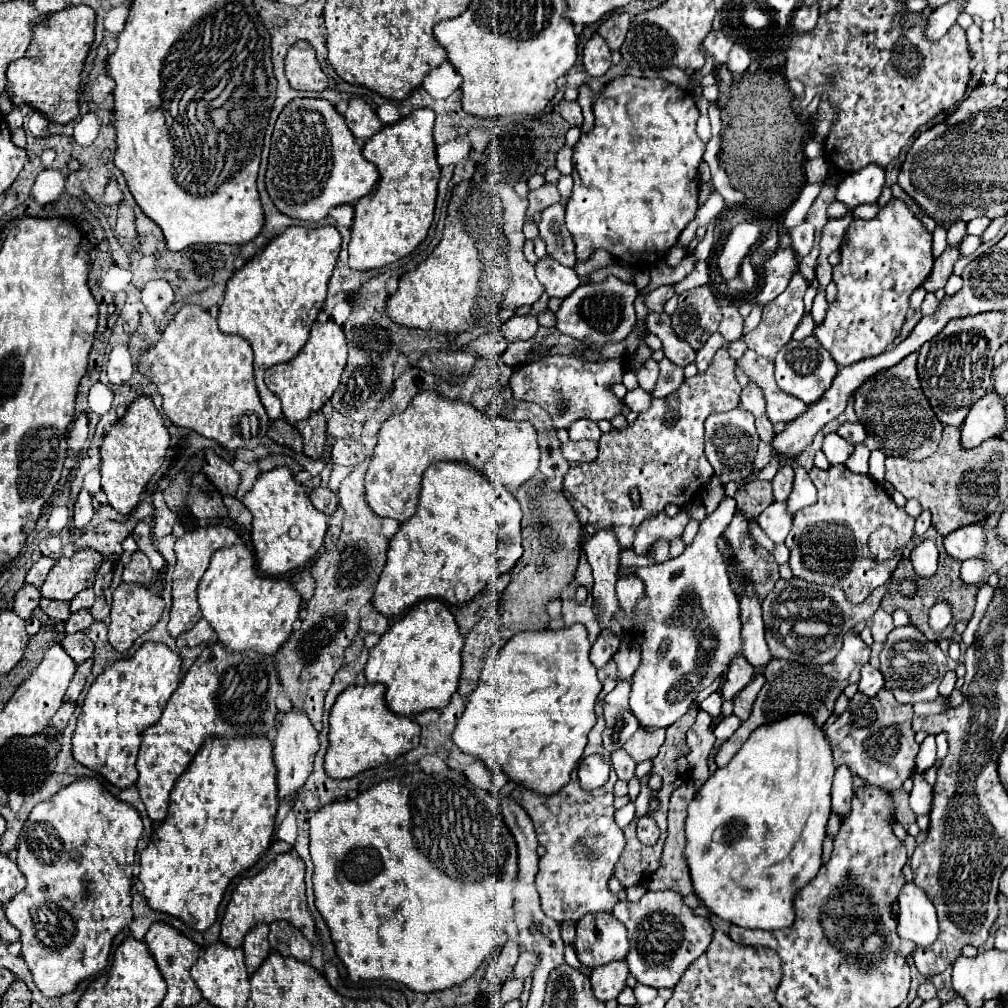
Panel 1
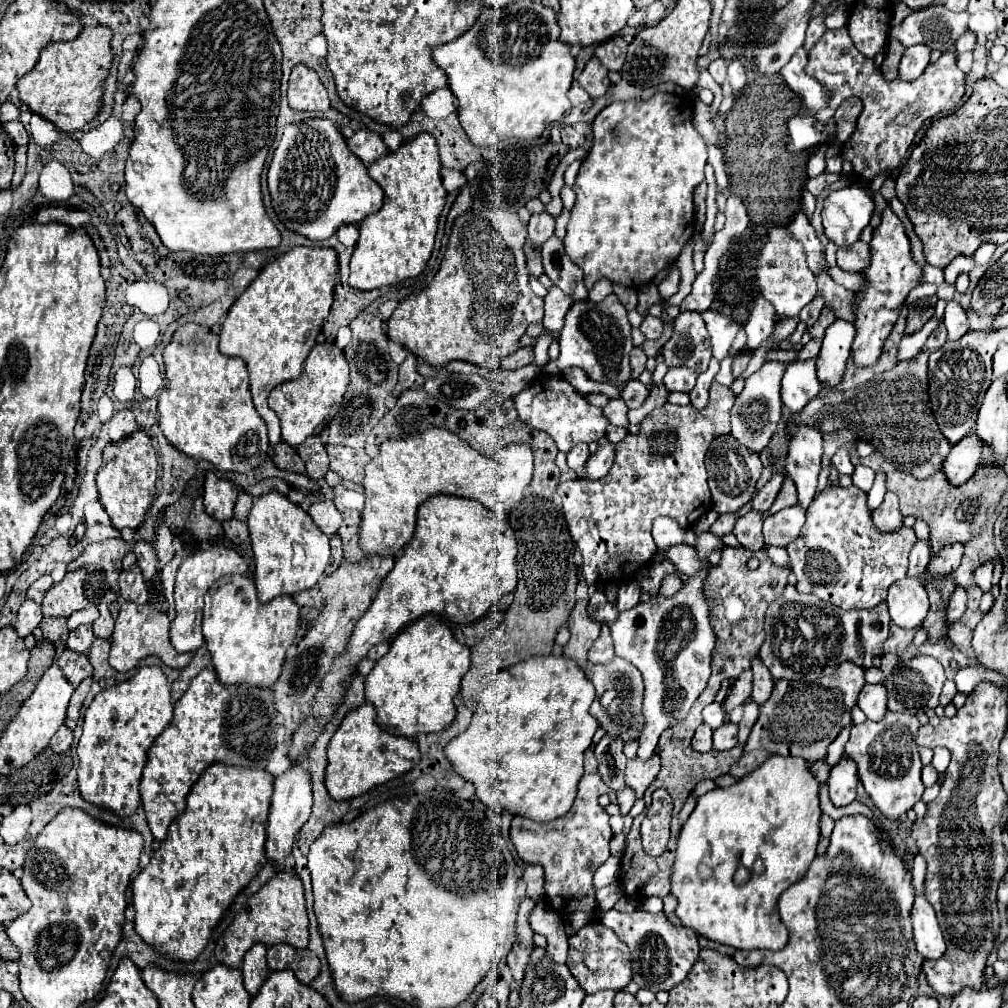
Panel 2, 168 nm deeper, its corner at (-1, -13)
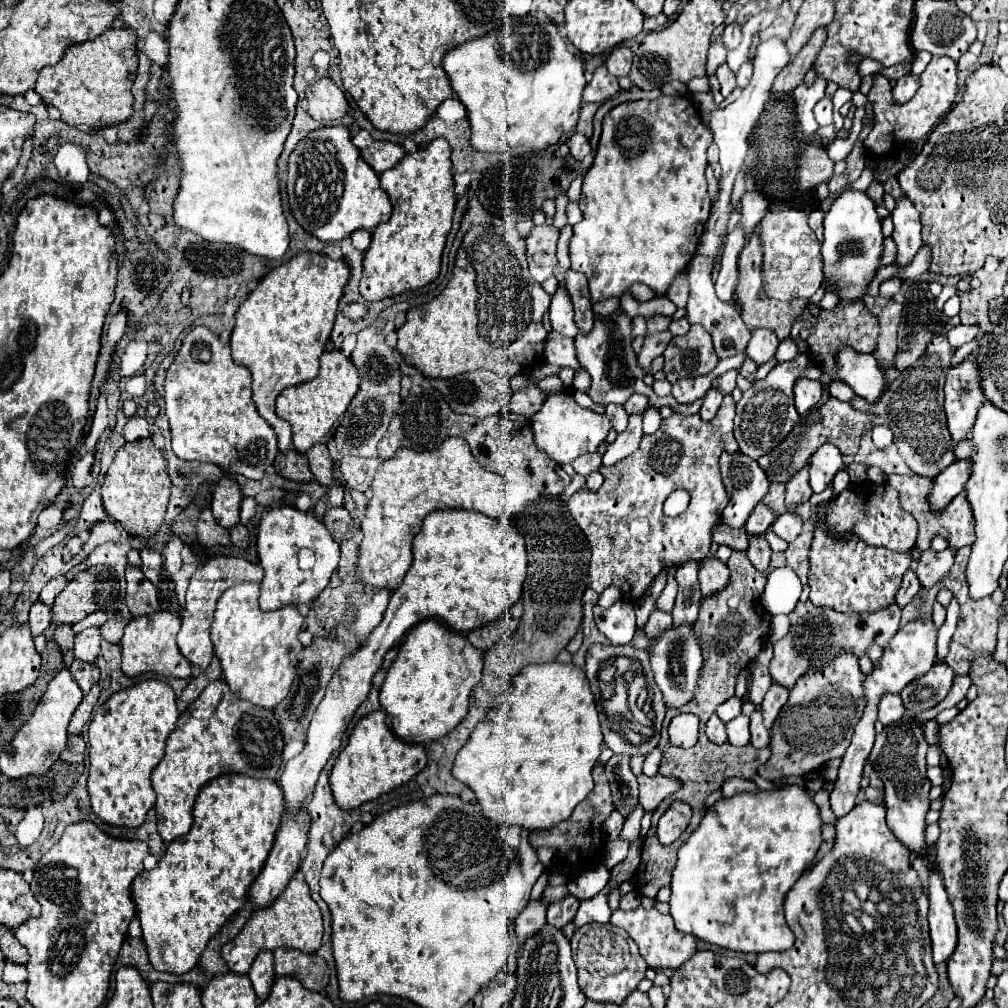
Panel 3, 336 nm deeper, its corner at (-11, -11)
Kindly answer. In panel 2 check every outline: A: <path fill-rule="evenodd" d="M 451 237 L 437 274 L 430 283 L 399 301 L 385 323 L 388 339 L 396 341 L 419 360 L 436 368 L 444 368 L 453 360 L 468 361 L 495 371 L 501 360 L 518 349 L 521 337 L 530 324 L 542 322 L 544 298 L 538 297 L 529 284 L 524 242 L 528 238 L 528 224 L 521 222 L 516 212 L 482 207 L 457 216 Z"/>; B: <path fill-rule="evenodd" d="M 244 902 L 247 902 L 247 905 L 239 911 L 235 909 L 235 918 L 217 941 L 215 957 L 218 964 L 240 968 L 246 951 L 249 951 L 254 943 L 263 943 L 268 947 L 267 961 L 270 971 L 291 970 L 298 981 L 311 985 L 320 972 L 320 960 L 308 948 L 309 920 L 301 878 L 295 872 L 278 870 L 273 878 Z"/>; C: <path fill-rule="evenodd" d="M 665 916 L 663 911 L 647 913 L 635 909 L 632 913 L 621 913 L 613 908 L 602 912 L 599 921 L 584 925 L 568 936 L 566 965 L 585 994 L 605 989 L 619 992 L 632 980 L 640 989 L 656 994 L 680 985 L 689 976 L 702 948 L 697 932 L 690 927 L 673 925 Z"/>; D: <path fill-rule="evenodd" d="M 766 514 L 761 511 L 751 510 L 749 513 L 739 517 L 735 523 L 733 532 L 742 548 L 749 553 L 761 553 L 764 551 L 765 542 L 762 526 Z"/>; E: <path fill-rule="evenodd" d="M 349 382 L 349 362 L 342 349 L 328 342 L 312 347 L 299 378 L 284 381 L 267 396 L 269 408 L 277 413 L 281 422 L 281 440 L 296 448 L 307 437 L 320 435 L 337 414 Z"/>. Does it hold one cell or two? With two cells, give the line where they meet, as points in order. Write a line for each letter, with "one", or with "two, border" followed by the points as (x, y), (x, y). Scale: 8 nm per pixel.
A: one
B: two, border (268, 947), (273, 943), (286, 942), (297, 947), (307, 948)
C: two, border (599, 922), (610, 928), (629, 949), (632, 979)
D: one
E: one

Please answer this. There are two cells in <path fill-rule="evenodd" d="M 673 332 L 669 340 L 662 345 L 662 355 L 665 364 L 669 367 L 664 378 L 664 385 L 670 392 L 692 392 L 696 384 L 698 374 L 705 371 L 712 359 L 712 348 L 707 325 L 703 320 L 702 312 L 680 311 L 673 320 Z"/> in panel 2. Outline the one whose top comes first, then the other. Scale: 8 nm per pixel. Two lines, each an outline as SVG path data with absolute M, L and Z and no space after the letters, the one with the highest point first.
M680 311L679 315L673 320L673 332L669 340L662 345L662 355L664 356L667 367L686 367L696 373L707 369L709 360L712 359L712 348L707 325L703 320L702 312Z
M671 367L664 378L664 385L670 392L692 392L698 373L686 367Z

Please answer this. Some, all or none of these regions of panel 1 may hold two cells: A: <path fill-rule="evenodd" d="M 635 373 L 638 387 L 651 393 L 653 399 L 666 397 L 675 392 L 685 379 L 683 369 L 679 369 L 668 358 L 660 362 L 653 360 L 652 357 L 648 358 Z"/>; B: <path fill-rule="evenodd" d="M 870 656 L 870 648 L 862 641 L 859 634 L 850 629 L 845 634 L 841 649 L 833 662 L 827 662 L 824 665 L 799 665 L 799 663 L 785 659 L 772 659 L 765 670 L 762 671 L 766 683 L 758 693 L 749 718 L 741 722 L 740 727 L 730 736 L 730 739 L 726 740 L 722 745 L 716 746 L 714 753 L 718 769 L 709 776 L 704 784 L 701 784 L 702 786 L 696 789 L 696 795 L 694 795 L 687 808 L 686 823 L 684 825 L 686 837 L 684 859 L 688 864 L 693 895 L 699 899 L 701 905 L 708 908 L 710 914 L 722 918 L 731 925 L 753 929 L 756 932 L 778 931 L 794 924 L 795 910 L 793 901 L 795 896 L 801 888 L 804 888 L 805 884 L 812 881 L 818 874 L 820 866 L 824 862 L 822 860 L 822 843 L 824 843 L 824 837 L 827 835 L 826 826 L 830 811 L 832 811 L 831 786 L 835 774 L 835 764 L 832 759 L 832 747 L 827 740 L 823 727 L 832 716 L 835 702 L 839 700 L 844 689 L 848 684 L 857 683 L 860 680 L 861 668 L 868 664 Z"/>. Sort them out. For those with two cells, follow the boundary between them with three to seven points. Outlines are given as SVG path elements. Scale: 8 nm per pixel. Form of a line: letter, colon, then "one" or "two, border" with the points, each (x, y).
A: two, border (658, 362), (658, 375), (651, 393)
B: two, border (822, 727), (804, 713), (765, 723), (743, 742), (726, 765), (718, 768)

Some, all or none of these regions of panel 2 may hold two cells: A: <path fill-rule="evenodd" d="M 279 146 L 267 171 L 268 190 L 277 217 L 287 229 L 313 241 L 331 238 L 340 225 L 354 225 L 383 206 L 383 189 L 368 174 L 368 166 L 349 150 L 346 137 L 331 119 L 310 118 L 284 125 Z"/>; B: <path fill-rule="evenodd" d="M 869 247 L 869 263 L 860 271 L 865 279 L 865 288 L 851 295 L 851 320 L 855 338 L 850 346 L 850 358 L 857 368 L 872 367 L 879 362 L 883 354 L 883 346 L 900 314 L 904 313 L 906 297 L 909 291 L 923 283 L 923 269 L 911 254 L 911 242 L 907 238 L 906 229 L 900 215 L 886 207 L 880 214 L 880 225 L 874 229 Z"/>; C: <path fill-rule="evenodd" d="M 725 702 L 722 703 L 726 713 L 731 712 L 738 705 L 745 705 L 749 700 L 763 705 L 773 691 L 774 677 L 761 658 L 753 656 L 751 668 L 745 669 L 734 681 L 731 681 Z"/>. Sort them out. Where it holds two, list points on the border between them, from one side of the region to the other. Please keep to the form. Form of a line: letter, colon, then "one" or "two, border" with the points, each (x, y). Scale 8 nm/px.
A: one
B: one
C: two, border (751, 668), (752, 689), (750, 699)

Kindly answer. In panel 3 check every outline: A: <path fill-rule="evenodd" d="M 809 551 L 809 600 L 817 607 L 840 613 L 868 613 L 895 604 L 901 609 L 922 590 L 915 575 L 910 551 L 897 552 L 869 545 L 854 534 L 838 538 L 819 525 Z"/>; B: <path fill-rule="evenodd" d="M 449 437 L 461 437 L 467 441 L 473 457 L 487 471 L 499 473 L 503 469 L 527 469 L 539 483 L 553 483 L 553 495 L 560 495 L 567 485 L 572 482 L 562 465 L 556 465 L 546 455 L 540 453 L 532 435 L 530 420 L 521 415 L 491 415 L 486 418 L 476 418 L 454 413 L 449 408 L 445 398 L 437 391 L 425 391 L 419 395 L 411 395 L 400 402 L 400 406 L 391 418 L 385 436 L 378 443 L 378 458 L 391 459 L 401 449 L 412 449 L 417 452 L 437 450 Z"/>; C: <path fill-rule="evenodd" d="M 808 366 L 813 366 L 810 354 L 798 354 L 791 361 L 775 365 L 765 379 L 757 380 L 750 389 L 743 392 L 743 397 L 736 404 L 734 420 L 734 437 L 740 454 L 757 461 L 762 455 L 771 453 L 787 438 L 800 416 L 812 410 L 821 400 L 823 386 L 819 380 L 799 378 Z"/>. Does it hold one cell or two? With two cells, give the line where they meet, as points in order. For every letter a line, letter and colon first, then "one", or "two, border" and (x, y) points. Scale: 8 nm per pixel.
A: two, border (912, 567), (901, 578), (899, 589), (894, 596), (895, 603)
B: one
C: two, border (798, 377), (794, 381), (792, 392), (794, 407), (800, 415)

